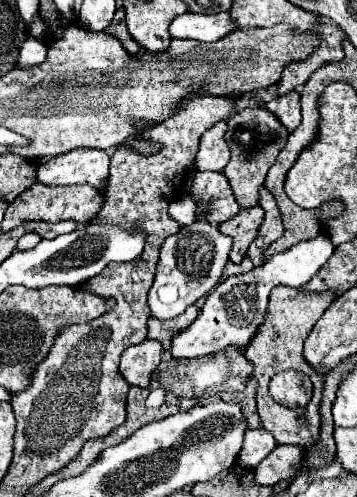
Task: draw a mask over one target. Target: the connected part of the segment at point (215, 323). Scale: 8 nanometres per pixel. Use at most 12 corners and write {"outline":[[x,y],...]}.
{"outline":[[322,233],[222,281],[174,359],[250,347],[276,285],[304,287],[332,257]]}

